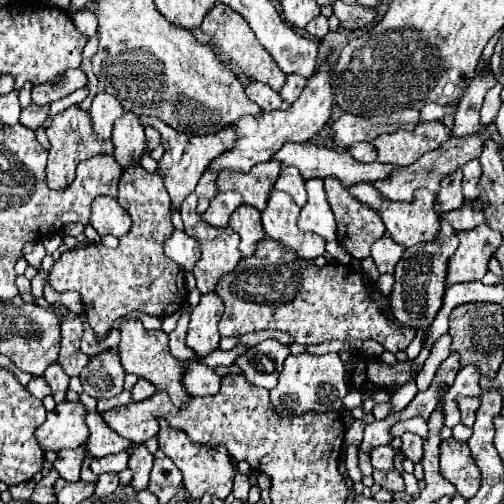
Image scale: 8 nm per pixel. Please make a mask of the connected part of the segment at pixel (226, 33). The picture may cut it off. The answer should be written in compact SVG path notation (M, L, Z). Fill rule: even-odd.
M216 4L204 18L202 26L200 26L208 36L212 36L212 44L216 44L220 48L220 52L230 58L248 78L252 80L258 80L258 82L264 82L268 84L272 90L280 92L280 88L284 86L284 80L286 80L286 74L280 72L280 68L274 64L274 60L268 56L266 48L258 42L256 34L252 32L252 28L248 26L248 22L238 14L234 12L232 8L224 6L224 4Z

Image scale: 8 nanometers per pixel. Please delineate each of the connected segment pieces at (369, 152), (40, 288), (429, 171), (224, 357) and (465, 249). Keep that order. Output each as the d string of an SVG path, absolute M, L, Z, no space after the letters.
M362 142L362 144L354 144L348 148L350 156L354 156L358 162L374 162L376 160L376 148L370 142Z
M43 270L31 280L31 294L35 298L43 297L44 286L48 282L49 273Z
M484 132L466 136L466 138L454 138L454 136L452 136L446 144L442 144L442 146L436 148L434 152L426 152L418 162L414 162L414 164L410 164L410 166L406 166L406 168L400 168L398 172L394 172L394 174L390 176L390 180L384 180L382 184L376 184L374 188L376 188L382 196L386 196L386 198L390 198L390 200L406 200L406 202L412 200L412 194L414 194L414 190L418 190L418 188L428 188L430 192L438 192L442 176L454 172L454 168L464 166L468 160L480 156L482 140L486 140L486 134L484 134Z
M238 344L234 349L230 351L222 351L217 349L210 353L209 355L215 355L215 367L217 366L231 366L238 356L246 352L246 346L243 344Z
M480 224L470 232L458 232L460 246L448 260L446 286L470 280L482 280L488 272L488 260L498 248L500 236L488 224Z

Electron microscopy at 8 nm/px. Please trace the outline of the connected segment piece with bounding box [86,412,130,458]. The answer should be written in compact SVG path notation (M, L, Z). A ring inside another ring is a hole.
M88 412L86 414L86 424L90 428L88 450L94 458L116 454L116 452L122 452L130 446L130 440L126 440L126 438L118 436L116 432L112 432L98 412Z

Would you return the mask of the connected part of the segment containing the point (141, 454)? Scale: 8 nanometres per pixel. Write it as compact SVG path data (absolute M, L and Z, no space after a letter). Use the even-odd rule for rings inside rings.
M136 444L130 452L130 470L132 470L132 488L134 490L142 490L148 486L148 478L150 478L150 470L152 470L152 460L154 456L148 452L148 448L144 444Z

